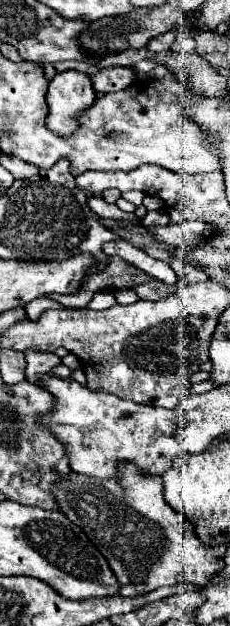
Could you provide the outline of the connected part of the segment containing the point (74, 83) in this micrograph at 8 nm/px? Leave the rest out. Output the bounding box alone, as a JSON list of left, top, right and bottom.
[46,71,96,137]

